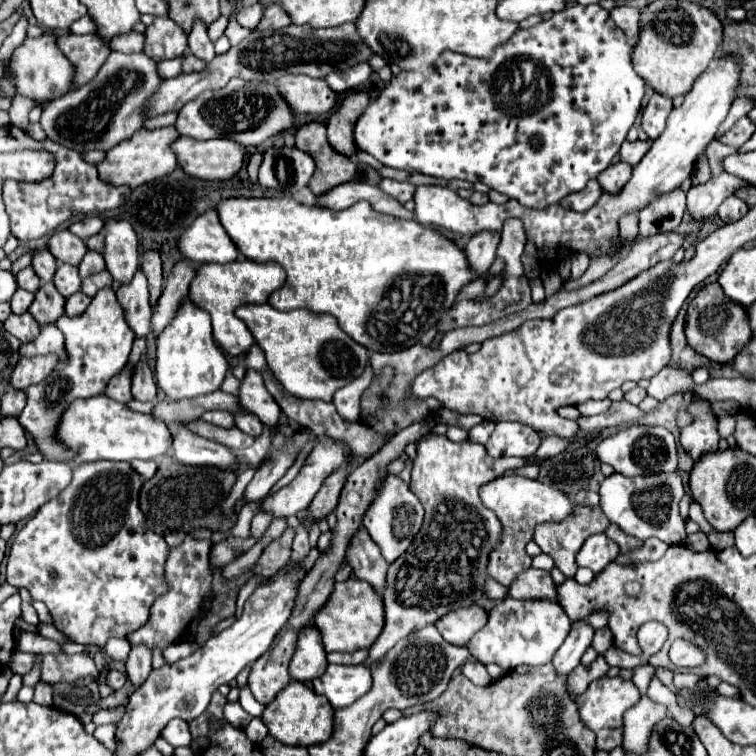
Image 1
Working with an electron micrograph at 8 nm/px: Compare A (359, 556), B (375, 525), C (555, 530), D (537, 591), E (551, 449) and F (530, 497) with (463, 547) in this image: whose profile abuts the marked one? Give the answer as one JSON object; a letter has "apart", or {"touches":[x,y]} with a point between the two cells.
{"A":{"touches":[386,578]},"B":{"touches":[421,524]},"C":"apart","D":"apart","E":{"touches":[536,458]},"F":{"touches":[495,515]}}

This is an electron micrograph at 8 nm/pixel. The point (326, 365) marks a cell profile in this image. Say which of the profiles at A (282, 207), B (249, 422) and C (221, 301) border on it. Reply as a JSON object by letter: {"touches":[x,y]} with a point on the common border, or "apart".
{"A":{"touches":[323,313]},"B":"apart","C":{"touches":[243,320]}}

